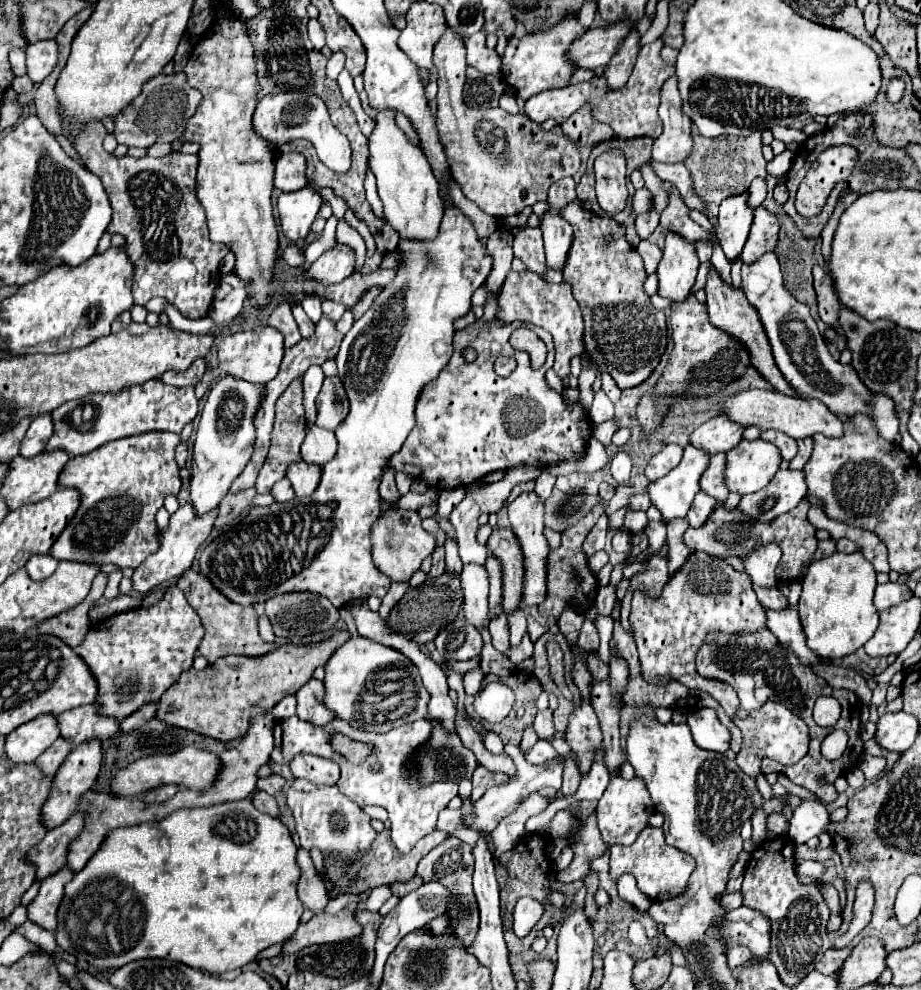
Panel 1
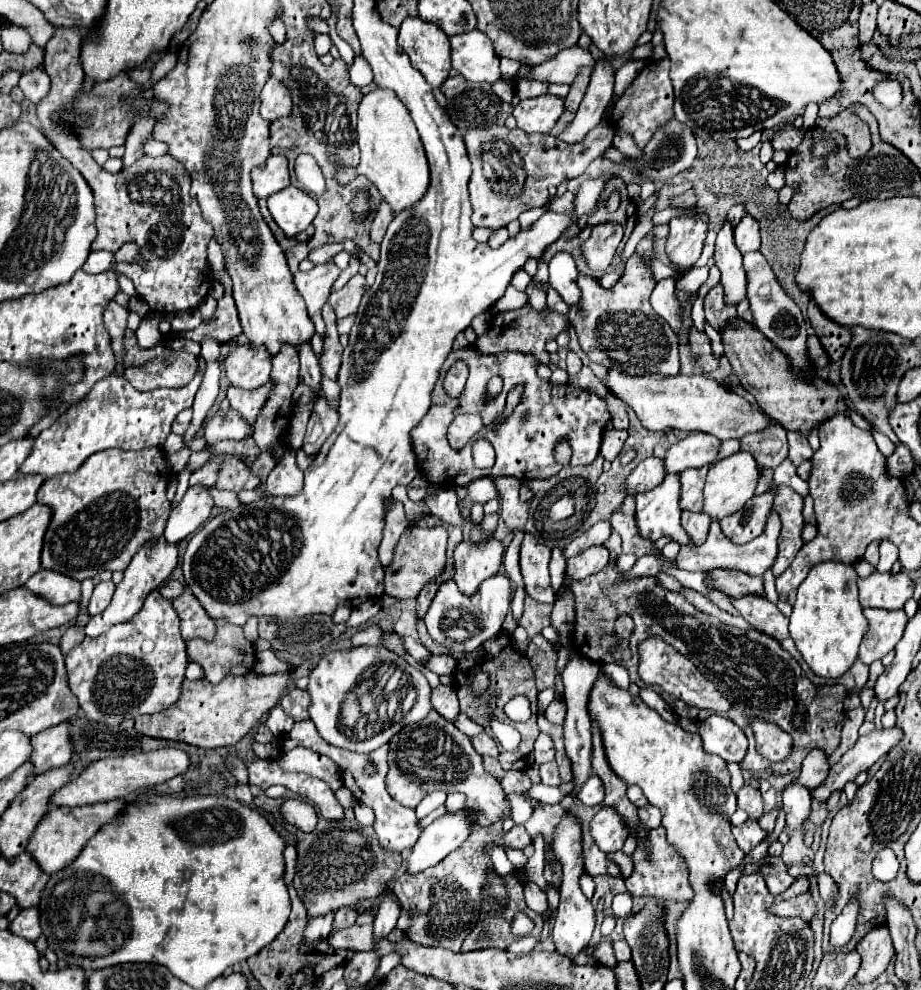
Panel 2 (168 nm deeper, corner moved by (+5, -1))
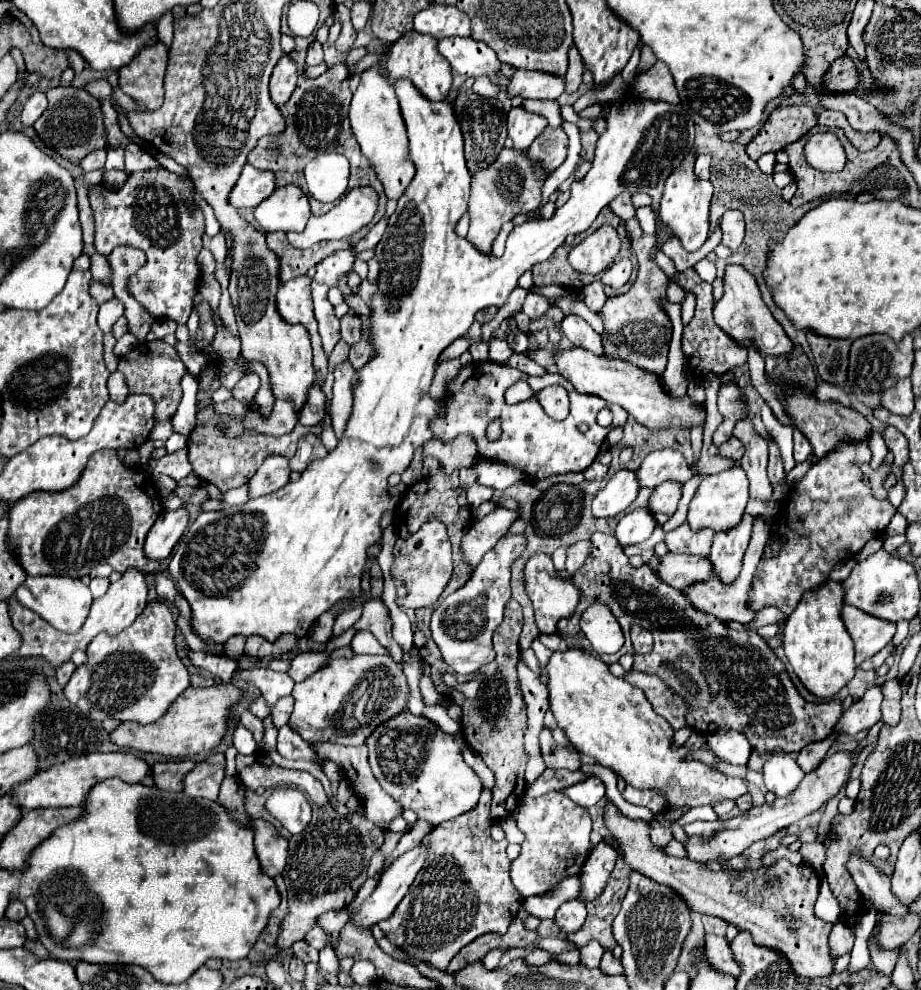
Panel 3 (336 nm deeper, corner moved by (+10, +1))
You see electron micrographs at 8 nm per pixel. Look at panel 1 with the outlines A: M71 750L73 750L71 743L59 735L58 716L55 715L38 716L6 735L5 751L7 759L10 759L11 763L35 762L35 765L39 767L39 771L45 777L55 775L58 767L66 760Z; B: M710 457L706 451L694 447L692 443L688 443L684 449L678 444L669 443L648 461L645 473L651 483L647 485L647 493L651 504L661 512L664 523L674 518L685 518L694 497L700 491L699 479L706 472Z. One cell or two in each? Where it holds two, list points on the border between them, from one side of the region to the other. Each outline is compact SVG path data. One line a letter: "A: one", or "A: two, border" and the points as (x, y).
A: two, border (60, 736), (47, 748), (35, 761)
B: two, border (683, 449), (681, 460), (665, 475), (651, 482)

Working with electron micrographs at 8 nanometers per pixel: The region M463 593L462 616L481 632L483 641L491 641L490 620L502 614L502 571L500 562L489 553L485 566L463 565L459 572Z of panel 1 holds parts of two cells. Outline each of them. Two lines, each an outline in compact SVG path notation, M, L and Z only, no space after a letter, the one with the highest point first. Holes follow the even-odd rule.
M489 553L485 568L489 578L489 617L496 620L502 614L502 571L492 553Z
M463 565L459 572L463 593L462 616L481 632L483 641L491 641L488 631L489 617L489 578L485 566Z

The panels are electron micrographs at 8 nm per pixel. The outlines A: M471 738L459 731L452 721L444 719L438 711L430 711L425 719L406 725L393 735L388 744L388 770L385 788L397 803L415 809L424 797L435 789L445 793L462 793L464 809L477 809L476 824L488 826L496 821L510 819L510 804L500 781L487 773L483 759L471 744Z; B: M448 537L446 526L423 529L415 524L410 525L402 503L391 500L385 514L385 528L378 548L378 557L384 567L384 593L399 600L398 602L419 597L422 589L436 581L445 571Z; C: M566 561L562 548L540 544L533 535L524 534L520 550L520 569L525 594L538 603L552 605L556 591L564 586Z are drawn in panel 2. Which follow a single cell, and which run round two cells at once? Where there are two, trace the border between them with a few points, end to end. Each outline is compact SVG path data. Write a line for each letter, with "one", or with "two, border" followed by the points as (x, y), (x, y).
A: one
B: two, border (410, 526), (400, 535), (393, 549), (392, 560), (384, 568)
C: two, border (552, 548), (549, 560), (549, 579), (555, 591)

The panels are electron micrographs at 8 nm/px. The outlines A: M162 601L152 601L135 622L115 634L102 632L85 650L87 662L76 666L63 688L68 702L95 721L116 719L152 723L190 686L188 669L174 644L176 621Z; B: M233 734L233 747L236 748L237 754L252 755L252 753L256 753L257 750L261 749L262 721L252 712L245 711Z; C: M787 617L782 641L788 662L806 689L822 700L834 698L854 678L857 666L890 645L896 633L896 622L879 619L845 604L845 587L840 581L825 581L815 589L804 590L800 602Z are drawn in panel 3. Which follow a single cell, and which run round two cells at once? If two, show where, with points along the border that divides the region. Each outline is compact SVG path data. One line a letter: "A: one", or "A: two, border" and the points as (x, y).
A: one
B: two, border (239, 724), (241, 723), (251, 733), (260, 748)
C: two, border (845, 604), (841, 609), (841, 616), (853, 642), (854, 664), (856, 666)

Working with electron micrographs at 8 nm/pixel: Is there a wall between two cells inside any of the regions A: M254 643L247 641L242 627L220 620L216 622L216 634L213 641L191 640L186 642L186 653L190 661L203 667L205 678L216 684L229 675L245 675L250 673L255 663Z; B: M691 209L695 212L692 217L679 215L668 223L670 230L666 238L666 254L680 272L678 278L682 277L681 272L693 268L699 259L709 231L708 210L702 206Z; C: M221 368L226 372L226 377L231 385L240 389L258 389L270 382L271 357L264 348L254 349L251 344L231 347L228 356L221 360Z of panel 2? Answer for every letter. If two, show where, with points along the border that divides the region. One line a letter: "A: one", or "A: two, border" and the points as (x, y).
A: one
B: one
C: one

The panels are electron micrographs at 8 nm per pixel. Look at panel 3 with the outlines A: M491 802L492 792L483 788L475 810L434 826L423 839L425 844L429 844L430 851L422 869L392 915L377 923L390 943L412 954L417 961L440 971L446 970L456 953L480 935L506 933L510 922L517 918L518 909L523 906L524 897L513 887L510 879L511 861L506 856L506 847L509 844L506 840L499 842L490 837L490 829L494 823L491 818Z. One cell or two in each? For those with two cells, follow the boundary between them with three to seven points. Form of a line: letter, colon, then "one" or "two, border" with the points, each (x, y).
A: one

